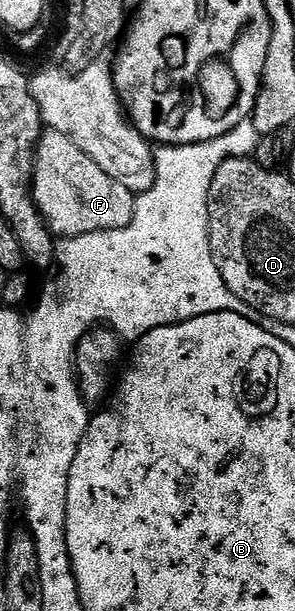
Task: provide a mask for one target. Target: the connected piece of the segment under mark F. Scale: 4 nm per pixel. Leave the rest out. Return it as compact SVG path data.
M44 131L33 164L33 195L47 229L59 238L123 228L132 218L136 193L113 182L89 154L85 154L65 134Z

